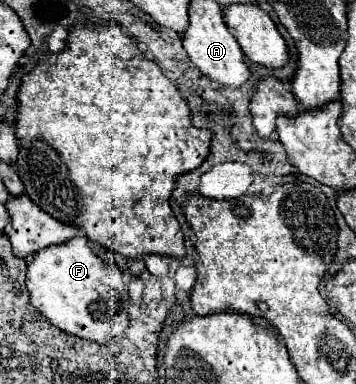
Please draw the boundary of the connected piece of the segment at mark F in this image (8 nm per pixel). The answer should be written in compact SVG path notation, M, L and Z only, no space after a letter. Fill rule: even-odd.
M72 237L72 241L50 245L32 257L26 269L26 287L30 291L30 303L58 329L96 343L108 341L108 335L124 335L128 327L128 289L118 267L104 263L92 253L86 237Z

